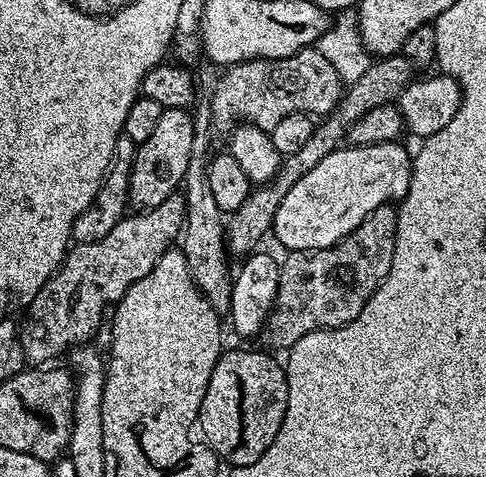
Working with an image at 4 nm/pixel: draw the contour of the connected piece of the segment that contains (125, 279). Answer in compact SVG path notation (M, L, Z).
M175 195L164 199L160 207L133 215L123 217L108 235L104 235L104 239L96 239L96 243L75 244L67 252L62 266L51 275L48 283L44 283L36 299L25 306L26 318L18 325L18 338L27 362L53 362L50 361L53 357L91 340L90 336L102 325L102 316L105 313L107 316L108 306L117 303L136 279L144 279L172 243L179 240L184 228L186 202Z

